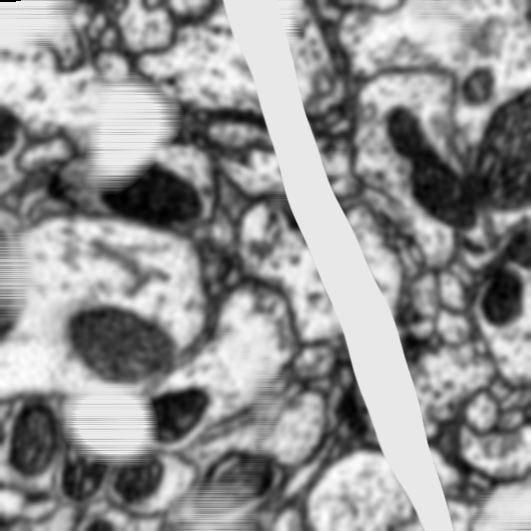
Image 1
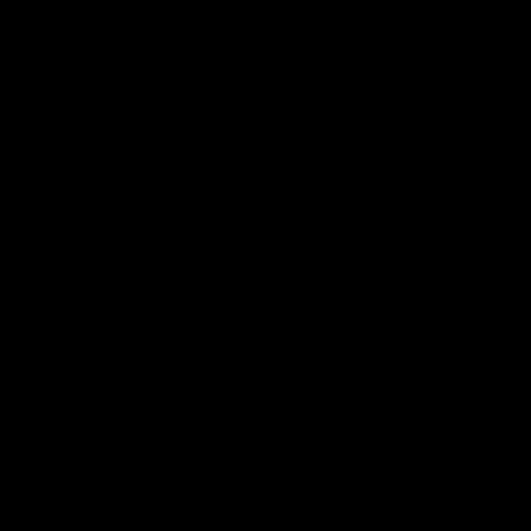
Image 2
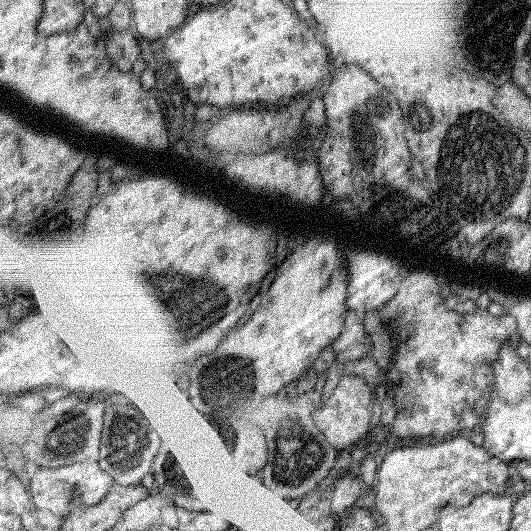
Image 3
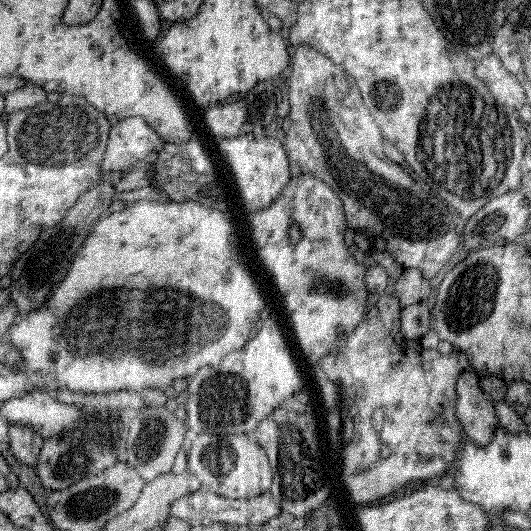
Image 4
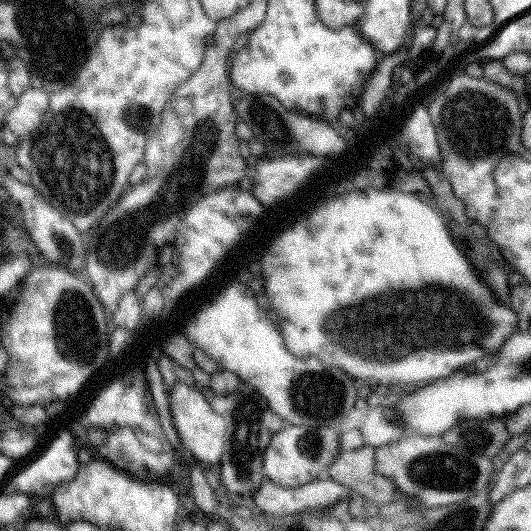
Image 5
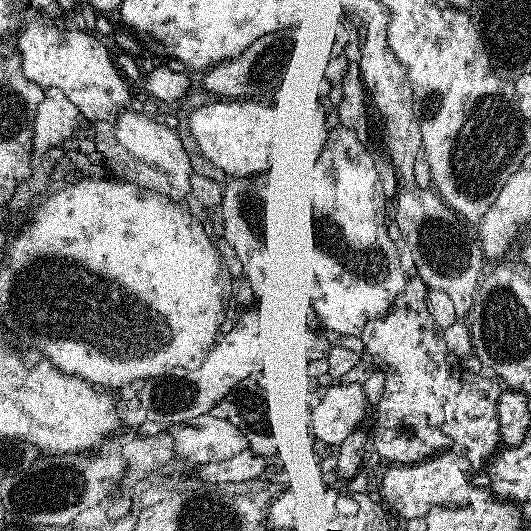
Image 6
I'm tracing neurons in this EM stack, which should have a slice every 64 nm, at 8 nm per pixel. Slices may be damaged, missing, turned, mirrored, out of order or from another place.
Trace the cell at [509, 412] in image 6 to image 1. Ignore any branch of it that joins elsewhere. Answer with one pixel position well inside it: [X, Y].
[481, 413]

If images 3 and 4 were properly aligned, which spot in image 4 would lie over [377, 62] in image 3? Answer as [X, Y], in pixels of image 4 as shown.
[334, 46]

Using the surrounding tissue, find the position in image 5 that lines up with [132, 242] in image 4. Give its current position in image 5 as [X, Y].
[414, 240]

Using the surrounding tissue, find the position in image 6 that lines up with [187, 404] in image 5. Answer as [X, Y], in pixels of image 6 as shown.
[350, 401]

